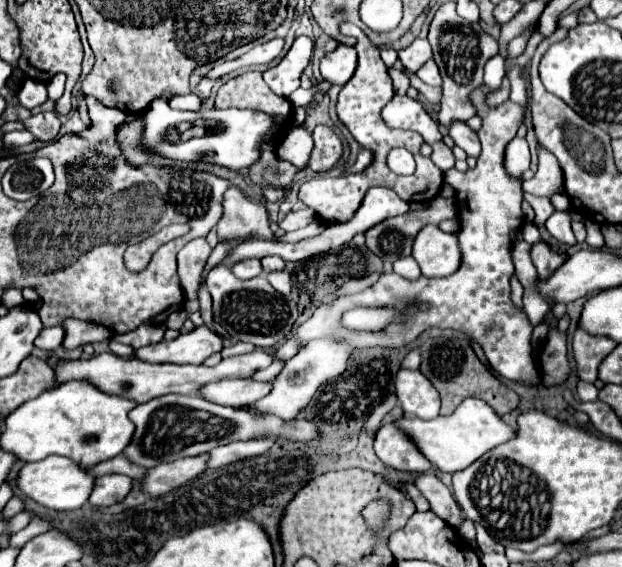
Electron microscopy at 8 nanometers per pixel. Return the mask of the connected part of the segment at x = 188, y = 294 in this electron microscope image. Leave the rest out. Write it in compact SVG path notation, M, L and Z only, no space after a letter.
M194 239L188 245L184 245L184 249L178 253L178 277L186 301L198 299L200 273L210 253L212 249L206 243L206 239Z

